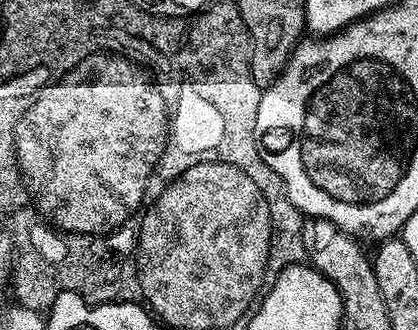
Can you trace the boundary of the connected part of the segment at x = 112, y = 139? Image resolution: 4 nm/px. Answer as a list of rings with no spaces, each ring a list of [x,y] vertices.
[[[127,56],[97,57],[84,61],[63,83],[49,88],[41,97],[41,104],[21,121],[17,133],[21,164],[32,195],[36,200],[41,199],[40,207],[52,215],[57,224],[76,231],[97,231],[99,227],[119,223],[136,206],[165,135],[164,109],[152,85],[153,77]]]

